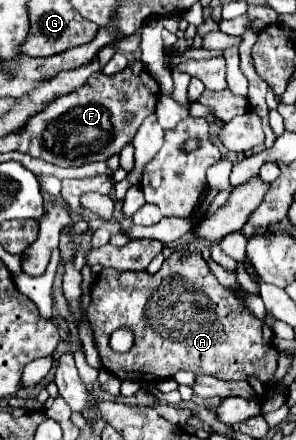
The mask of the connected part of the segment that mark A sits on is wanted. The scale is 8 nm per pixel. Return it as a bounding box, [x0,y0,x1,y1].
[90,251,278,391]

